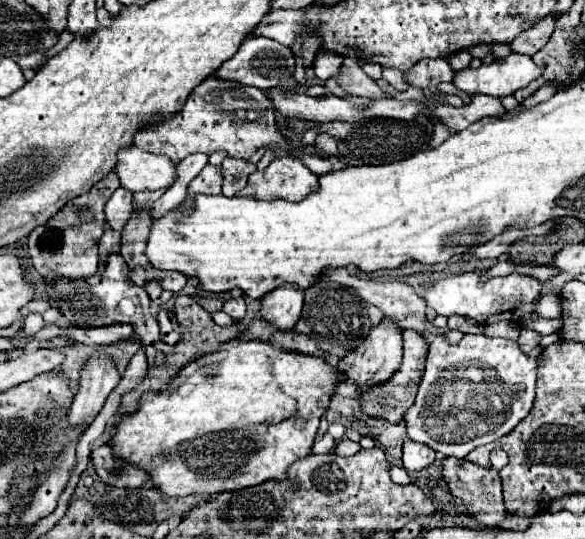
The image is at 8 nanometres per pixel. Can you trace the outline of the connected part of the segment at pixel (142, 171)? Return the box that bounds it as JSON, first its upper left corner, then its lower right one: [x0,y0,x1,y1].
[116,147,178,191]

